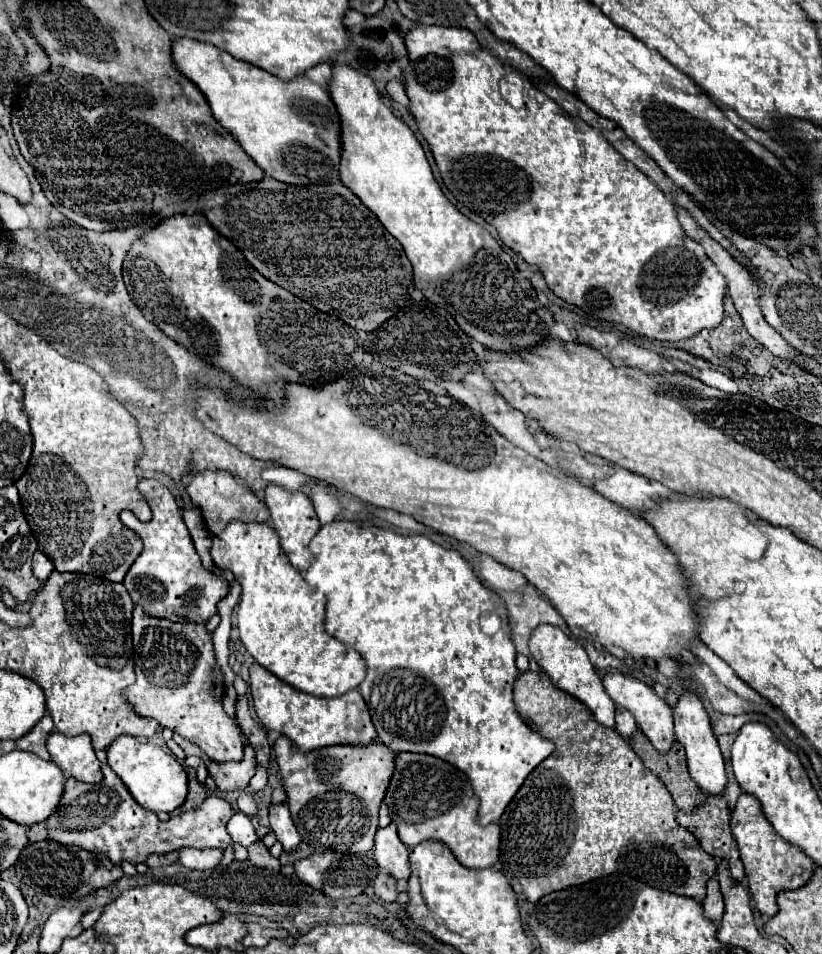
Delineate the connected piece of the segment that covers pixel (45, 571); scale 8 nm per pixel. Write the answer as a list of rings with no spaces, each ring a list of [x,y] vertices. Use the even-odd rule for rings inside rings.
[[[34,552],[34,556],[32,556],[32,574],[34,574],[40,582],[44,582],[44,580],[50,576],[52,570],[54,570],[52,562],[50,562],[42,552]]]

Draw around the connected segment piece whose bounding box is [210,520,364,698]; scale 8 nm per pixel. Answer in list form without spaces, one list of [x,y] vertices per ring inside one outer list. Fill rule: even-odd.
[[[232,520],[224,528],[222,534],[212,538],[210,548],[212,560],[218,568],[230,570],[234,578],[242,586],[240,604],[236,608],[238,618],[238,630],[240,640],[244,648],[250,652],[250,656],[264,666],[268,672],[278,676],[282,682],[290,684],[292,688],[318,696],[318,698],[334,698],[342,696],[348,690],[358,688],[360,680],[364,680],[364,660],[354,648],[344,646],[336,638],[328,636],[324,632],[324,596],[320,592],[314,592],[302,578],[300,572],[288,564],[288,558],[282,554],[278,534],[268,524],[246,524]]]

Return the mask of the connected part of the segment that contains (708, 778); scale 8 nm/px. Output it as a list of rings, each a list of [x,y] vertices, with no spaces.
[[[684,692],[674,708],[674,730],[676,740],[684,746],[686,758],[688,758],[688,770],[692,780],[698,784],[698,788],[708,796],[720,796],[726,790],[726,772],[724,772],[724,760],[716,742],[716,736],[712,734],[708,714],[702,706],[702,700],[692,694]]]

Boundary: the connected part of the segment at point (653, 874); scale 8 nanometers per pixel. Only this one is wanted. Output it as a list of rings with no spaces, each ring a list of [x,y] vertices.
[[[526,670],[516,678],[514,704],[522,720],[534,732],[556,744],[558,754],[550,755],[532,771],[532,776],[524,780],[498,820],[502,830],[502,872],[520,886],[526,900],[536,902],[548,892],[622,872],[652,888],[702,902],[706,896],[706,882],[716,872],[716,860],[706,854],[698,840],[676,822],[670,792],[652,772],[648,772],[648,768],[644,768],[630,744],[612,728],[604,728],[602,734],[602,724],[592,720],[588,708],[570,694],[556,690],[544,672]]]

